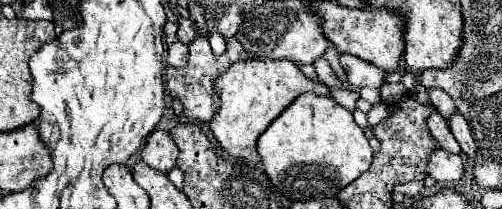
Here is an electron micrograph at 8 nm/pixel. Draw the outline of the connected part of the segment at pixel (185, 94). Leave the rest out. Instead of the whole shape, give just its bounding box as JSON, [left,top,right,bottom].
[165,37,253,121]

